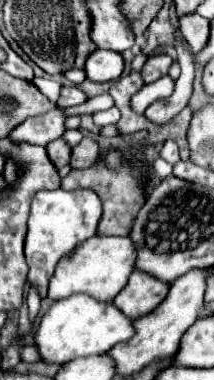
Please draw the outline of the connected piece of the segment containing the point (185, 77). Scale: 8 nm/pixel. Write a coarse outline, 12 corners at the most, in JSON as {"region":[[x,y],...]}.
{"region":[[179,44],[181,76],[167,98],[153,102],[145,116],[165,124],[177,116],[193,92],[195,66]]}

